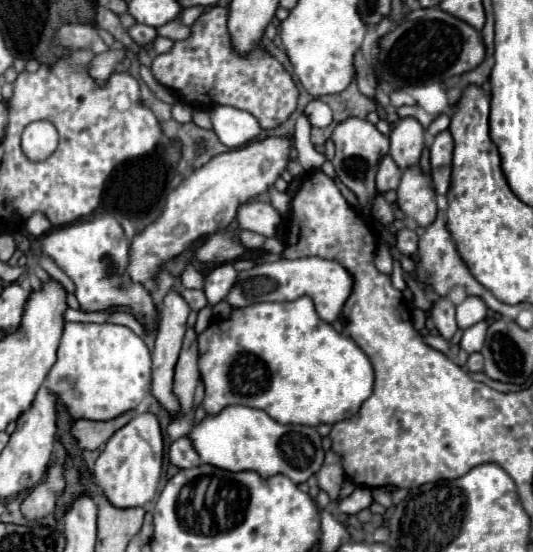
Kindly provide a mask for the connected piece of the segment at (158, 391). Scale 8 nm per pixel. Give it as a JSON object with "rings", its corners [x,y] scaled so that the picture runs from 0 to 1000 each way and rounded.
{"rings":[[[317,525],[306,540],[302,583],[298,583],[298,601],[291,612],[291,630],[287,630],[287,699],[283,699],[283,710],[325,757],[332,757],[332,750],[336,750],[336,728],[325,714],[325,674],[328,674],[336,634],[340,634],[340,616],[343,616],[347,598],[351,598],[355,565],[358,565],[358,558],[347,547],[347,540],[332,525]]]}

